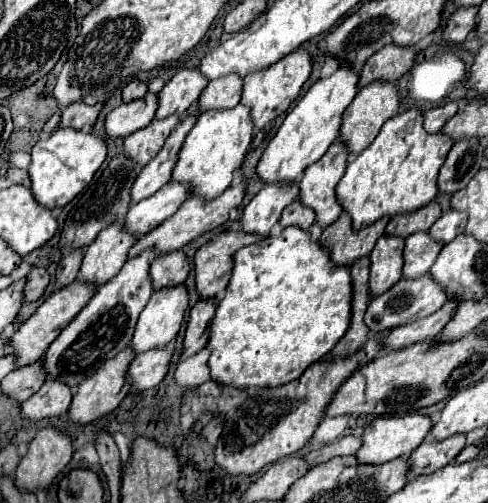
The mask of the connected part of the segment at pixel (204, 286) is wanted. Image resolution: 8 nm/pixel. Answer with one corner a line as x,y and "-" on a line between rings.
220,231
196,251
196,289
202,299
224,295
234,267
234,253
258,239
258,233

